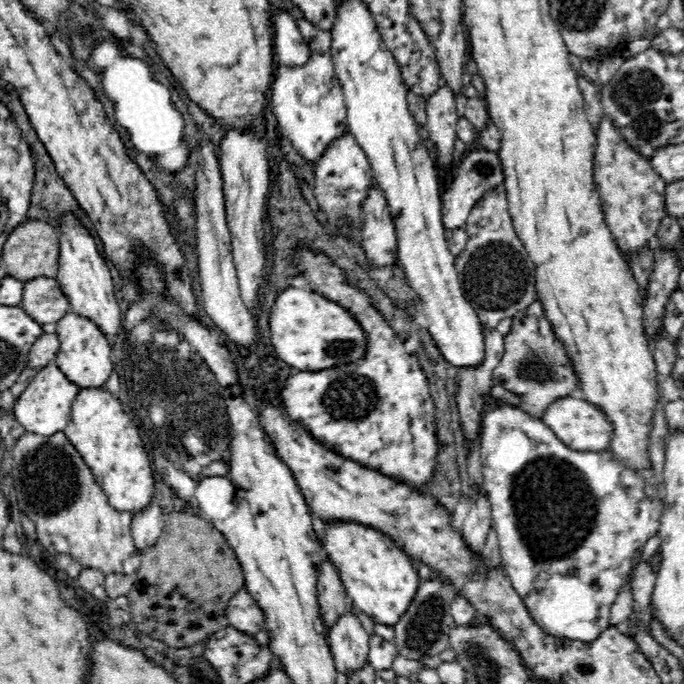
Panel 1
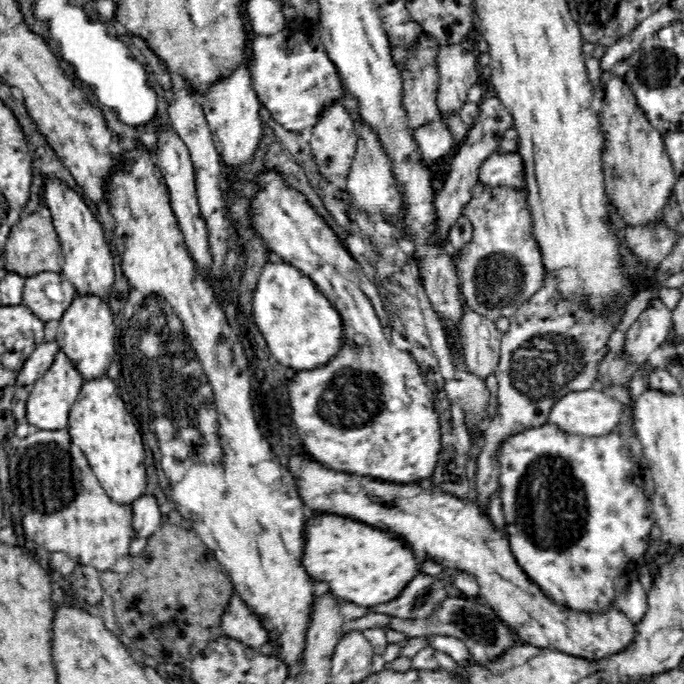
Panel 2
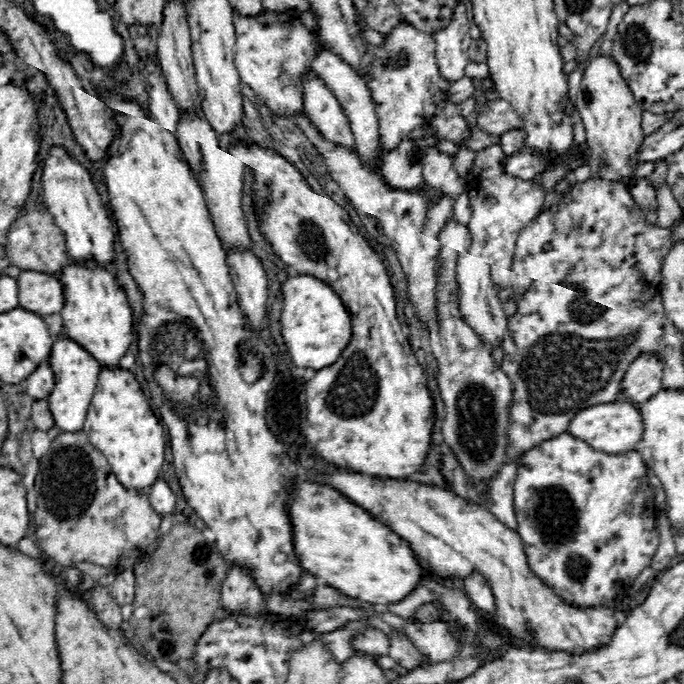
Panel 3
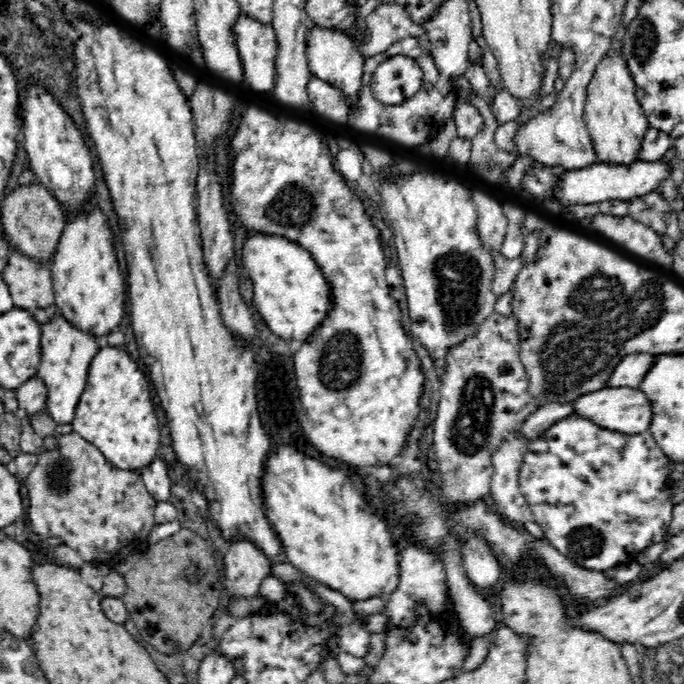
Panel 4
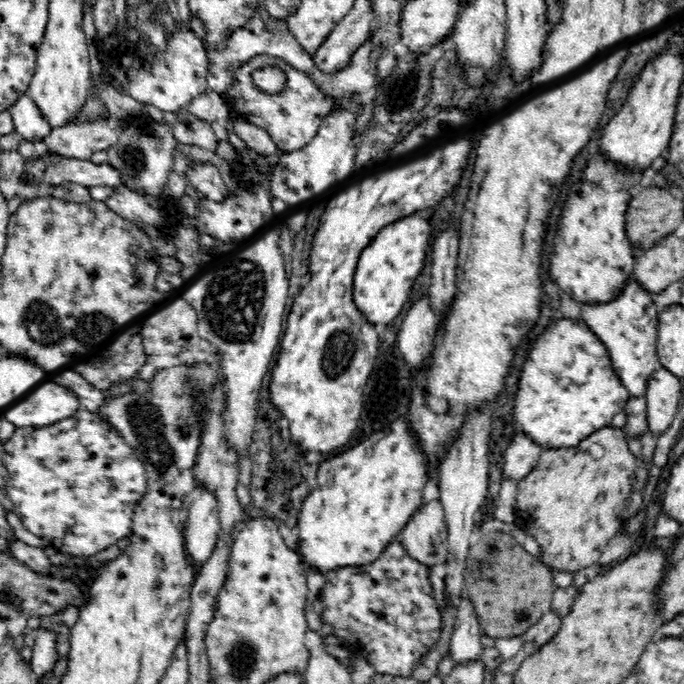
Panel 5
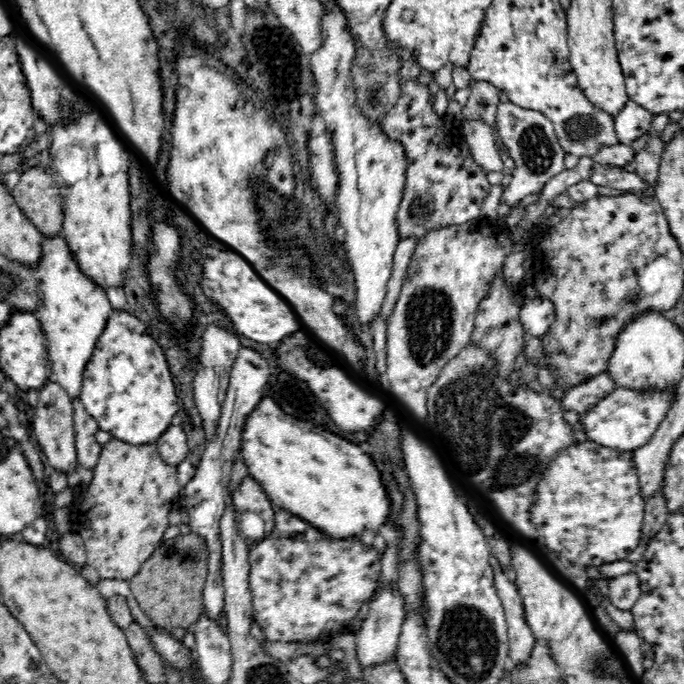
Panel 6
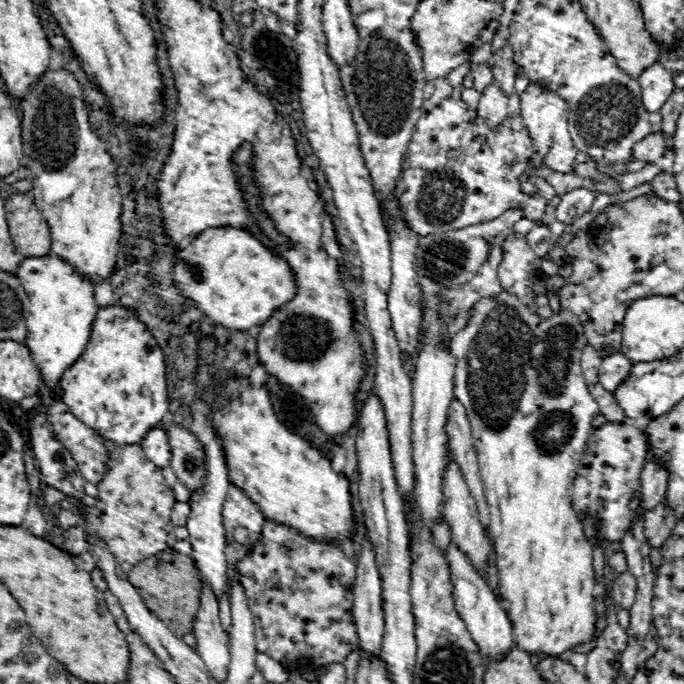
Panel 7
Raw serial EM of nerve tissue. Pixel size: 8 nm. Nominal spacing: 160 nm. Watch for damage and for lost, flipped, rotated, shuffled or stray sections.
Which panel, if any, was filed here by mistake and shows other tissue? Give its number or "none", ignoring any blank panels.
none

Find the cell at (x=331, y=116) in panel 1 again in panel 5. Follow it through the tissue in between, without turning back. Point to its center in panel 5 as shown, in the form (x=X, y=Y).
(x=427, y=21)

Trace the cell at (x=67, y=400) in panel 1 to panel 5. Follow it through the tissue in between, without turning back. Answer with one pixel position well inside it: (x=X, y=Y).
(x=625, y=327)

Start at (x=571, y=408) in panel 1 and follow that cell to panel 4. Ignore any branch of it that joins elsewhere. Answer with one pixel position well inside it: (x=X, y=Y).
(x=626, y=410)

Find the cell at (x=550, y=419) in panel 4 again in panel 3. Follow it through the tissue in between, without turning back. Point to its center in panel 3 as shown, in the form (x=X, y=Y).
(x=502, y=490)

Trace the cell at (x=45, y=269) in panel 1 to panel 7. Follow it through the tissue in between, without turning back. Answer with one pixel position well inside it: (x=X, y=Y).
(x=30, y=234)

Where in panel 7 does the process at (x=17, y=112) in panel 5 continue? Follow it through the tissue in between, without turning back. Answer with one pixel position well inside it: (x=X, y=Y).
(x=657, y=83)

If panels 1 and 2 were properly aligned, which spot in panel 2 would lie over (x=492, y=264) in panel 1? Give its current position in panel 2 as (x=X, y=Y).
(x=493, y=270)

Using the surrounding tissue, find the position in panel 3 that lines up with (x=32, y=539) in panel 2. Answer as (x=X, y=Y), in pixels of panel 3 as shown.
(x=48, y=552)

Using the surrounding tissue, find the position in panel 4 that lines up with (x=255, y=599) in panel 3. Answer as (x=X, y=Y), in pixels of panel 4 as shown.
(x=257, y=610)

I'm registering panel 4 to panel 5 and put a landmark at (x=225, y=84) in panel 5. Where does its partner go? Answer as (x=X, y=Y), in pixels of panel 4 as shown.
(x=444, y=83)

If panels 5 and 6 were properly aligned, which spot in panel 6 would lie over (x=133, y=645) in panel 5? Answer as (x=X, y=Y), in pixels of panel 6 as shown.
(x=563, y=640)

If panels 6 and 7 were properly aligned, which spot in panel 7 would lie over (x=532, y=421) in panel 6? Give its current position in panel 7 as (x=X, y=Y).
(x=554, y=393)

